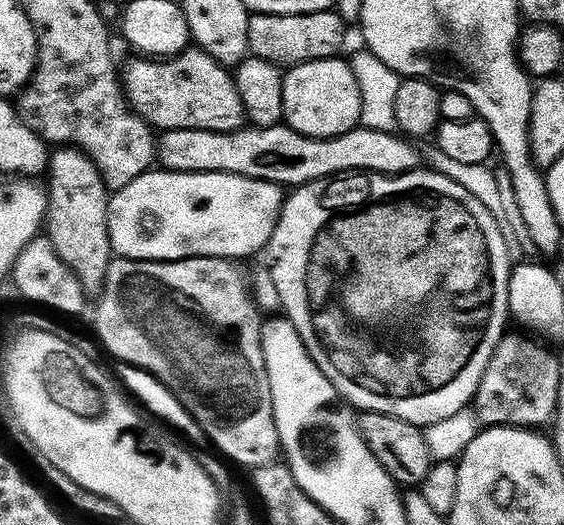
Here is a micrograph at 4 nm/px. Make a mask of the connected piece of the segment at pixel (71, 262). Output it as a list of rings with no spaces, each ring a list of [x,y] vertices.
[[[62,145],[50,152],[48,177],[44,236],[49,238],[51,247],[55,247],[55,255],[75,271],[86,294],[100,294],[109,262],[115,256],[107,227],[110,190],[106,189],[93,160],[75,145]]]

